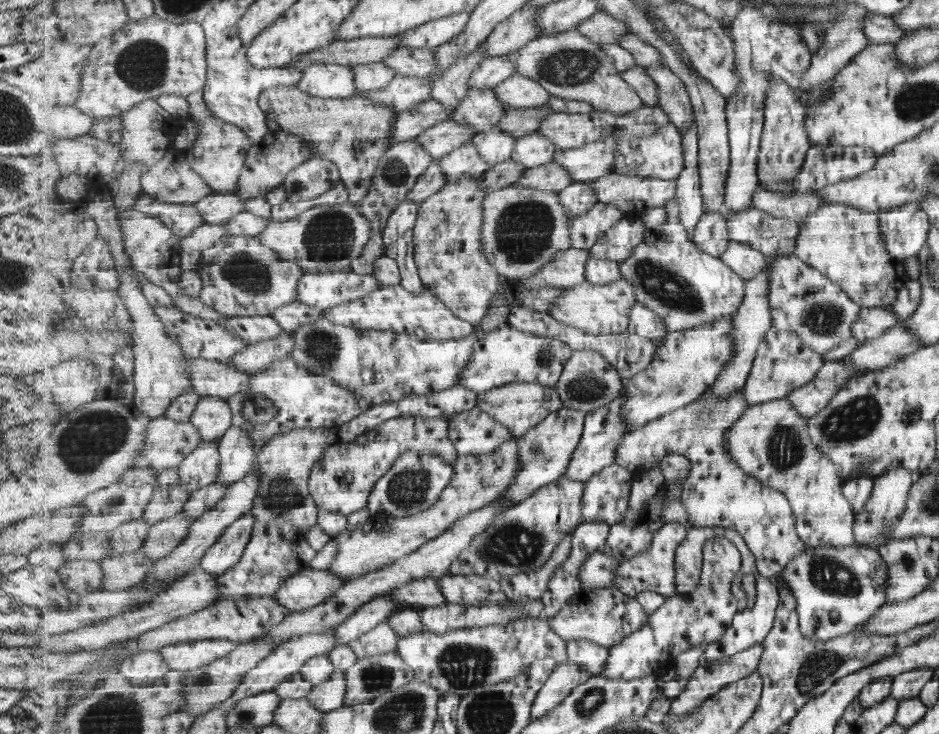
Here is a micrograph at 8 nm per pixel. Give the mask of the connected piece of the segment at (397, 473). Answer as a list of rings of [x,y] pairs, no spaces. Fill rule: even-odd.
[[[409,451],[401,457],[392,470],[376,482],[371,500],[369,500],[369,510],[371,512],[387,512],[391,516],[398,517],[420,514],[420,512],[431,508],[440,499],[442,492],[449,486],[456,474],[455,465],[447,464],[440,454],[433,451],[423,451],[421,454],[417,451]]]

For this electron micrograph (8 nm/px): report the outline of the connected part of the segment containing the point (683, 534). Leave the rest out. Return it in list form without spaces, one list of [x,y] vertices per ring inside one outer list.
[[[680,522],[666,523],[656,534],[648,551],[620,564],[615,587],[633,598],[647,591],[665,595],[667,600],[672,598],[673,595],[677,595],[677,550],[680,544],[688,538],[688,530],[687,524]]]

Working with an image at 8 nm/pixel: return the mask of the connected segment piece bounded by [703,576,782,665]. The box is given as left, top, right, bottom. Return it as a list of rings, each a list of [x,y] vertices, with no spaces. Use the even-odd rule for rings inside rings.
[[[764,576],[756,577],[756,601],[750,609],[739,611],[734,618],[732,627],[722,636],[722,639],[706,646],[704,660],[709,665],[721,663],[723,659],[729,659],[738,653],[757,644],[764,644],[771,629],[776,623],[776,610],[781,604],[782,598],[775,581]]]

